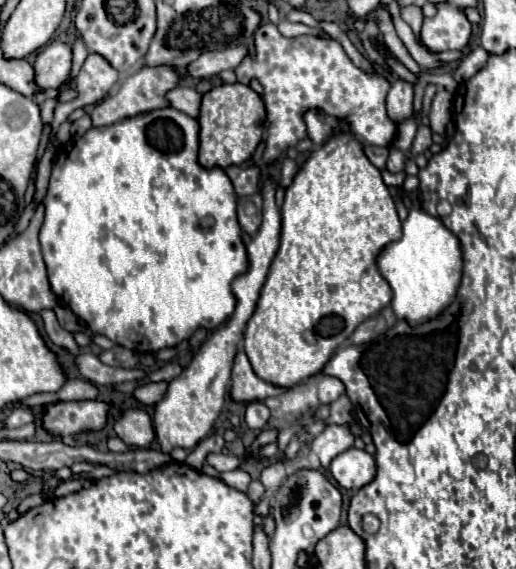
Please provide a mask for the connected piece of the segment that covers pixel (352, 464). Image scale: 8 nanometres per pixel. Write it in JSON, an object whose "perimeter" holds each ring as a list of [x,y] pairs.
{"perimeter":[[[348,448],[332,460],[330,472],[342,488],[358,490],[376,476],[376,462],[366,450]]]}

